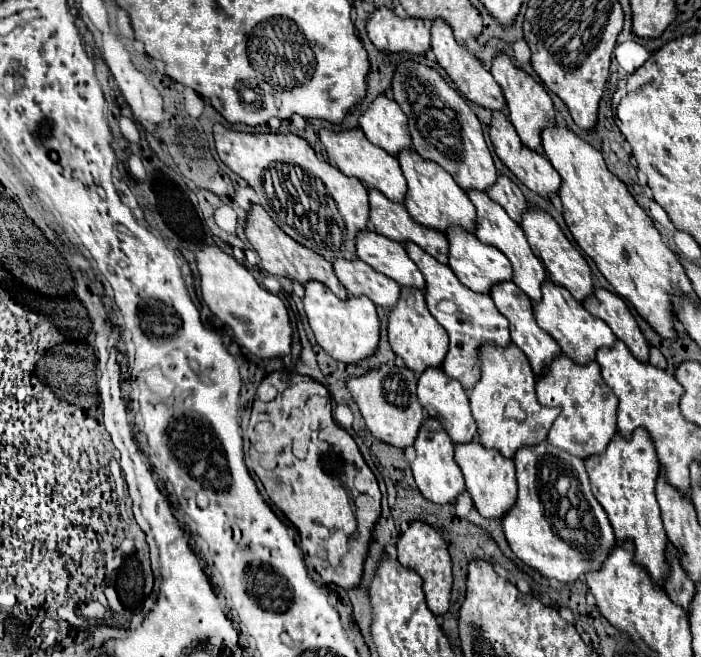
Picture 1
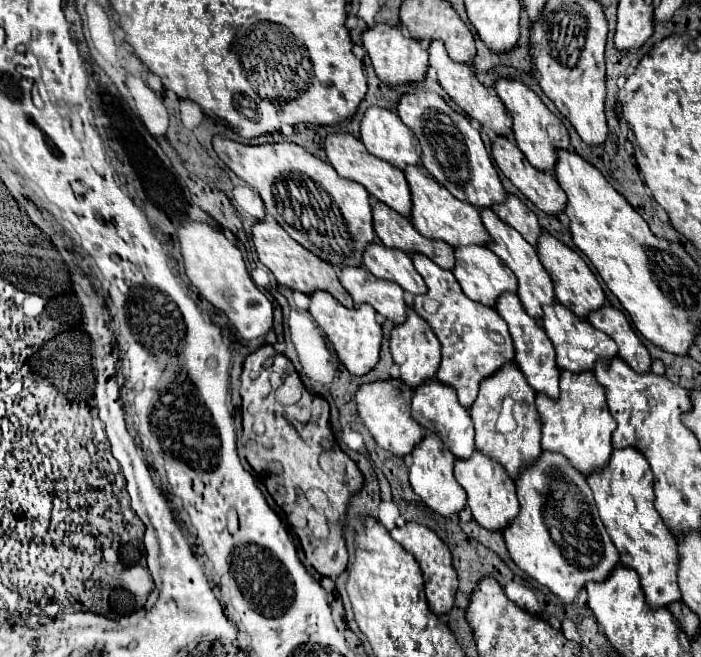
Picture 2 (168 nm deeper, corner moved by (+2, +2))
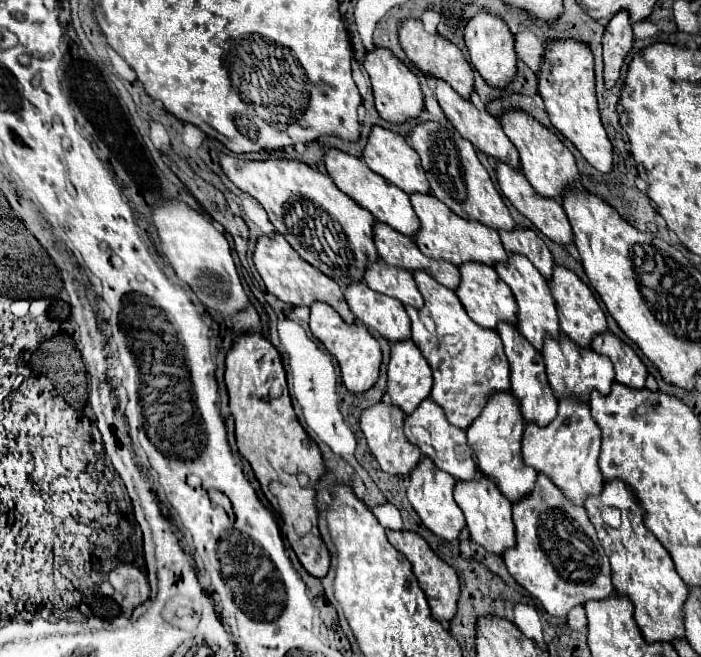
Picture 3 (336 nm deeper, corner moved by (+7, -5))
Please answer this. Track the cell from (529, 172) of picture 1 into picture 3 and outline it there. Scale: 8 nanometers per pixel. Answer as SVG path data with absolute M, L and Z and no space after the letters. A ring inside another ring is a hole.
M499 163L499 167L497 167L497 179L499 179L499 187L501 187L503 195L511 201L511 205L521 215L525 215L545 237L549 237L551 241L555 241L559 245L571 245L573 243L573 231L571 231L569 219L567 219L563 207L555 199L541 199L541 195L537 195L533 191L533 187L525 179L525 175L521 171L505 165L505 163Z

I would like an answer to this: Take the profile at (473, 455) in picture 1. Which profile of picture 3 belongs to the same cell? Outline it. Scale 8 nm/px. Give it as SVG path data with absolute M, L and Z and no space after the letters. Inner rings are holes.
M477 477L473 483L457 483L455 485L455 501L465 513L467 529L471 533L471 539L485 547L485 551L493 555L503 555L505 549L515 545L515 527L511 521L511 503L501 495L497 485L487 477Z

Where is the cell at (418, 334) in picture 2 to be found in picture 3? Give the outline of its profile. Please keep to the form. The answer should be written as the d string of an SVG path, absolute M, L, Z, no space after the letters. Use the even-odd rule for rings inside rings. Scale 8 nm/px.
M411 339L393 343L387 375L387 395L393 405L405 411L405 415L413 413L419 403L429 397L433 385L431 367L417 347L413 347Z

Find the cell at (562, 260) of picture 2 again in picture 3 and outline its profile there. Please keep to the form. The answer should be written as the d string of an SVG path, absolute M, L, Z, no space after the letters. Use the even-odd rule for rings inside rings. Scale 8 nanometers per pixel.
M555 265L553 271L553 283L549 283L551 293L557 301L557 311L559 311L559 325L561 331L579 347L591 347L591 341L595 335L601 335L607 331L607 321L605 315L597 303L597 299L593 297L591 289L569 269Z

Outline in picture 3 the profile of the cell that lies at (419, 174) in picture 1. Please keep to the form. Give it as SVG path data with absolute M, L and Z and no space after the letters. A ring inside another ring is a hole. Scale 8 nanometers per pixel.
M411 195L411 205L421 221L421 229L415 235L417 247L423 255L429 255L431 259L443 259L453 265L463 265L467 261L485 263L489 267L497 263L507 263L507 251L501 247L499 233L495 229L489 229L477 221L467 221L455 215L445 203L437 201L433 195Z

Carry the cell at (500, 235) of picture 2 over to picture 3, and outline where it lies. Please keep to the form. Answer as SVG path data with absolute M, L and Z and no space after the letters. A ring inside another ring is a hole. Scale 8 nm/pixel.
M509 255L509 263L497 265L495 271L509 285L509 289L513 291L513 297L519 305L517 329L537 351L541 351L545 337L557 337L559 335L557 309L555 309L555 299L549 291L549 285L545 283L545 279L541 279L541 275L537 275L537 269L529 263L529 259L513 259L513 255Z

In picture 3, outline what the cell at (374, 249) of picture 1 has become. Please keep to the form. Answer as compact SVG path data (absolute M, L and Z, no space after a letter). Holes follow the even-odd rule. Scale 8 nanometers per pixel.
M381 259L373 267L369 267L369 271L365 271L365 283L369 285L369 289L395 297L403 305L411 305L415 309L423 307L421 293L417 291L417 285L413 281L413 273L389 267Z

